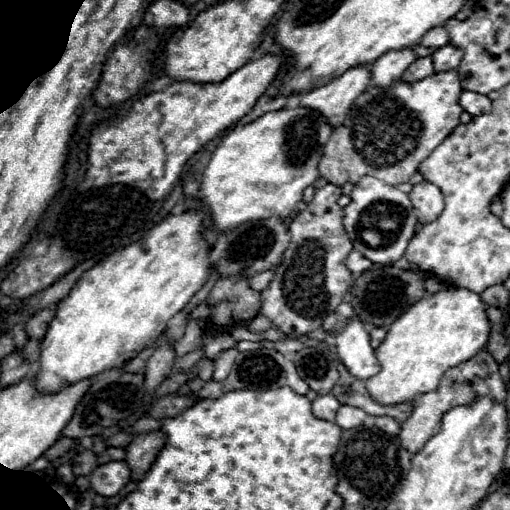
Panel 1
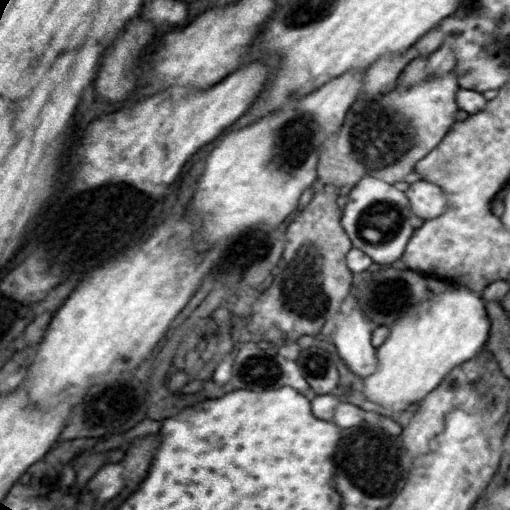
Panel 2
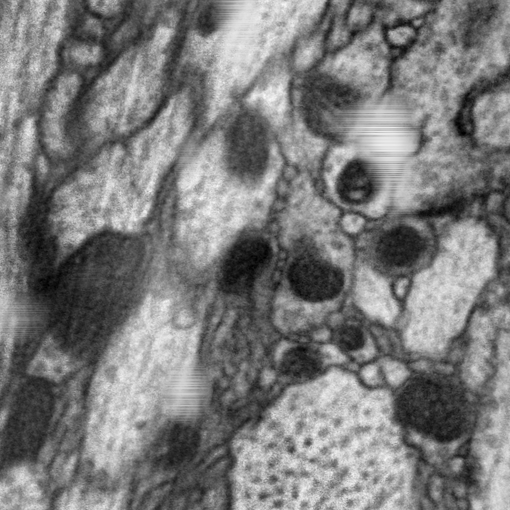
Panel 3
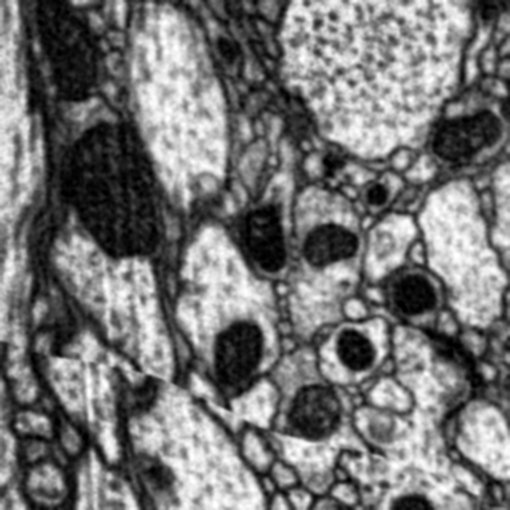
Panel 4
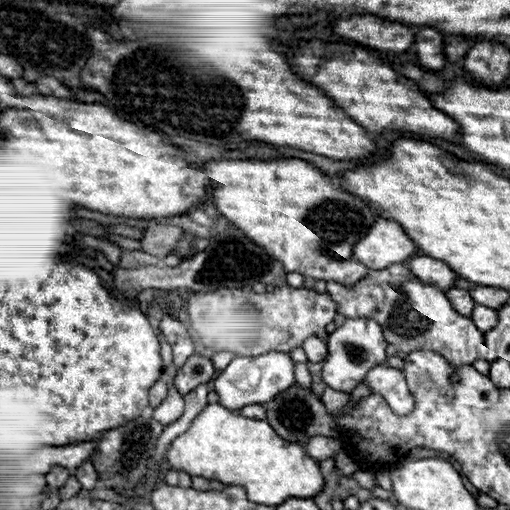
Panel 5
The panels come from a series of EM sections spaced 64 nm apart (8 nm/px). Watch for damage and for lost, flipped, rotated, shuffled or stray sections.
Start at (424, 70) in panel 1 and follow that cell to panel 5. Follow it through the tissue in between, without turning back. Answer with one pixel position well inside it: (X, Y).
(462, 300)

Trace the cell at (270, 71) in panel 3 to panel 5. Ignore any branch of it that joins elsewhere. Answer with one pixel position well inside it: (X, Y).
(386, 243)

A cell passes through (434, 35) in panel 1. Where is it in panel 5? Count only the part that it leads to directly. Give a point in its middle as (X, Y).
(496, 298)

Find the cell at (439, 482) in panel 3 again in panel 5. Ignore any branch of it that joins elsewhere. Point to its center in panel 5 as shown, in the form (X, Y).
(56, 477)

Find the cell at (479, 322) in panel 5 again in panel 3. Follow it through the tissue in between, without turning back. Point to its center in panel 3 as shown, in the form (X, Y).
(360, 14)

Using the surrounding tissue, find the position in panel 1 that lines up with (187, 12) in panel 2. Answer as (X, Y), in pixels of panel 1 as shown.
(189, 11)

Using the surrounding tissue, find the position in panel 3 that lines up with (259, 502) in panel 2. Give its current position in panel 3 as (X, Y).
(346, 485)

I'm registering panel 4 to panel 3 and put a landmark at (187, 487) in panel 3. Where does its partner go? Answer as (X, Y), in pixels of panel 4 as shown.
(241, 19)

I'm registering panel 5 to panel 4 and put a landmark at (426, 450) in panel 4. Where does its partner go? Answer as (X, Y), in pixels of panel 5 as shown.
(450, 428)

